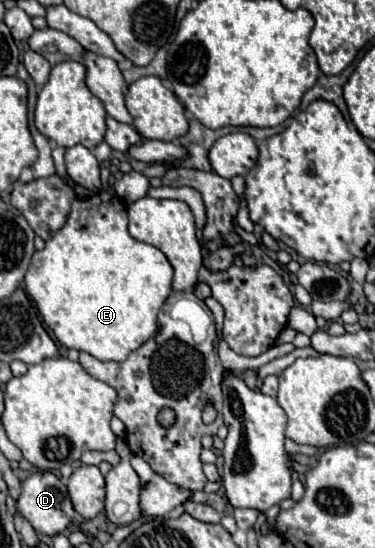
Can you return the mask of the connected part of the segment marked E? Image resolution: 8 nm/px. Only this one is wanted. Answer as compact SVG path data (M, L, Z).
M103 191L89 199L77 197L73 201L65 227L45 243L43 251L35 251L25 275L25 289L61 345L87 351L99 361L125 361L131 351L155 335L157 313L171 293L171 279L173 267L169 259L157 247L135 241L129 235L125 203L113 191Z

